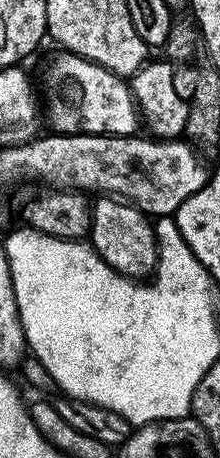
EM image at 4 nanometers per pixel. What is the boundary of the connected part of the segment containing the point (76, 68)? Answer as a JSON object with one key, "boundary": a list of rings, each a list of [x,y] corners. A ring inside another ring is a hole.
{"boundary":[[[67,51],[57,52],[44,69],[44,85],[48,97],[44,107],[50,117],[49,127],[63,135],[132,135],[140,127],[129,82],[90,59]]]}

